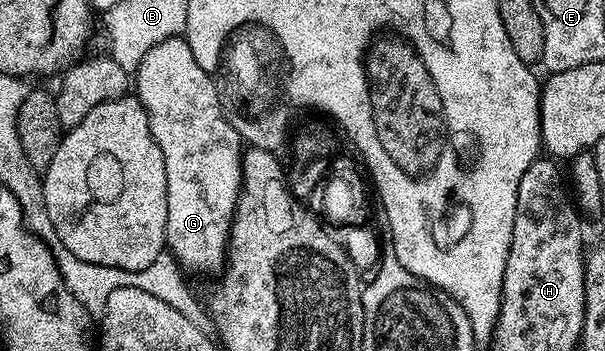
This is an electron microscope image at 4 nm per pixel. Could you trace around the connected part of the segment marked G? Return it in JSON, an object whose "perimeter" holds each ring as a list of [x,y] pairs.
{"perimeter":[[[177,35],[154,45],[141,59],[139,68],[133,73],[133,92],[147,111],[149,130],[165,158],[166,247],[179,263],[180,269],[188,273],[218,273],[229,260],[231,224],[235,221],[235,207],[239,205],[239,192],[243,189],[245,144],[240,140],[237,130],[233,130],[223,116],[215,79],[208,74],[204,65],[197,62],[197,58],[193,58],[193,50],[189,50],[186,39]]]}

